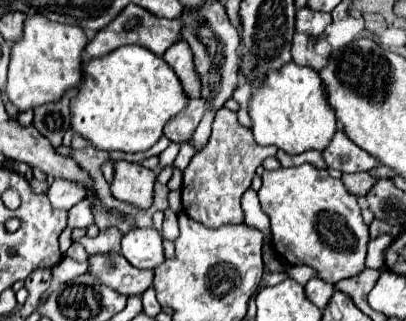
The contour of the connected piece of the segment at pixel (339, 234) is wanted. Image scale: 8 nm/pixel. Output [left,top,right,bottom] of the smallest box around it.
[258,164,368,284]

